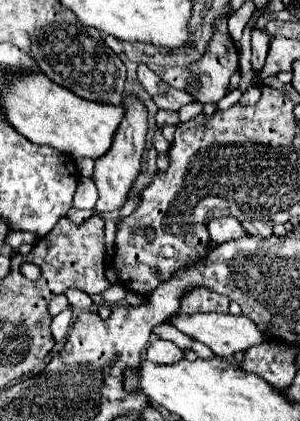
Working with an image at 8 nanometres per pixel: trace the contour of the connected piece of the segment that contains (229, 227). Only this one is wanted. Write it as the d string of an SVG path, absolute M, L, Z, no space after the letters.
M217 218L217 220L209 222L209 234L215 244L223 244L223 242L247 236L245 228L241 226L241 222L237 218Z

